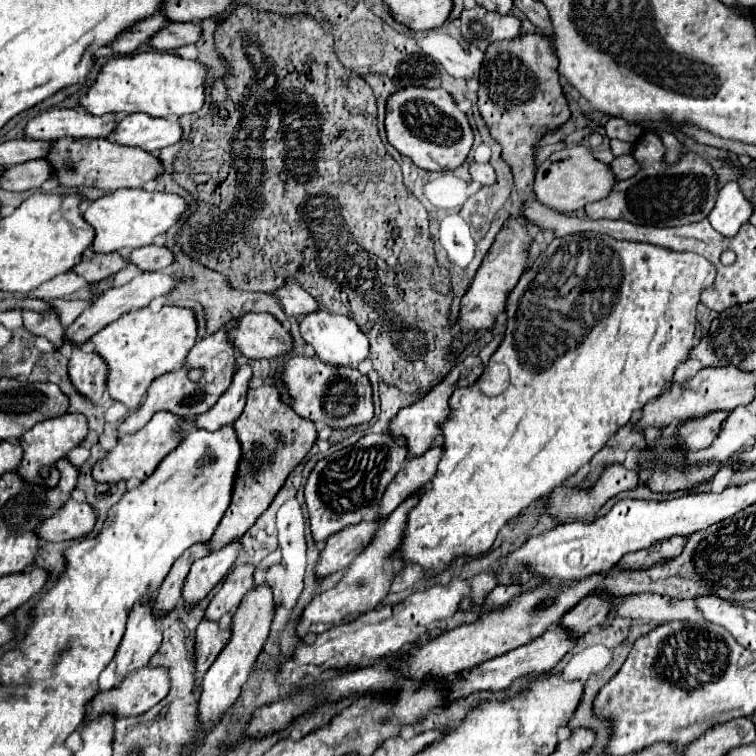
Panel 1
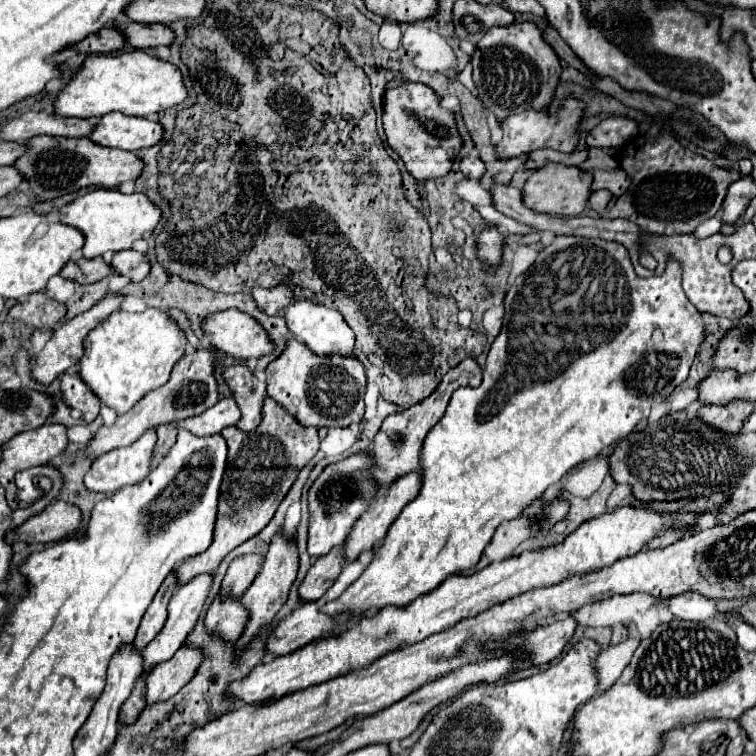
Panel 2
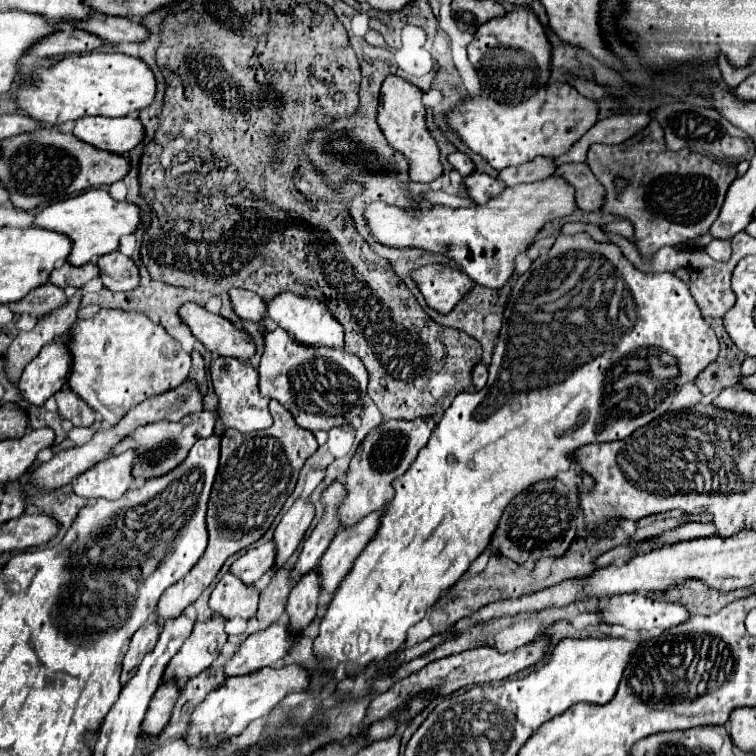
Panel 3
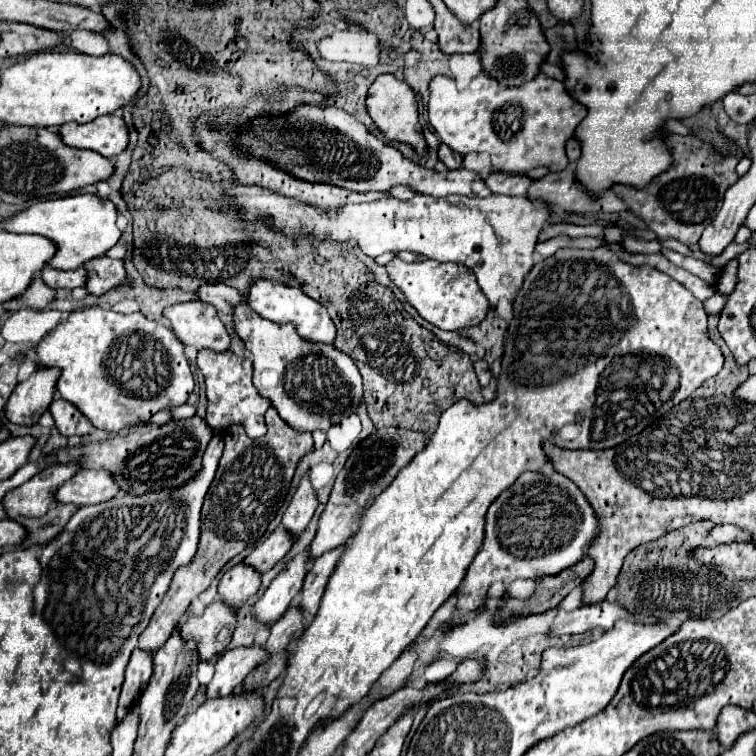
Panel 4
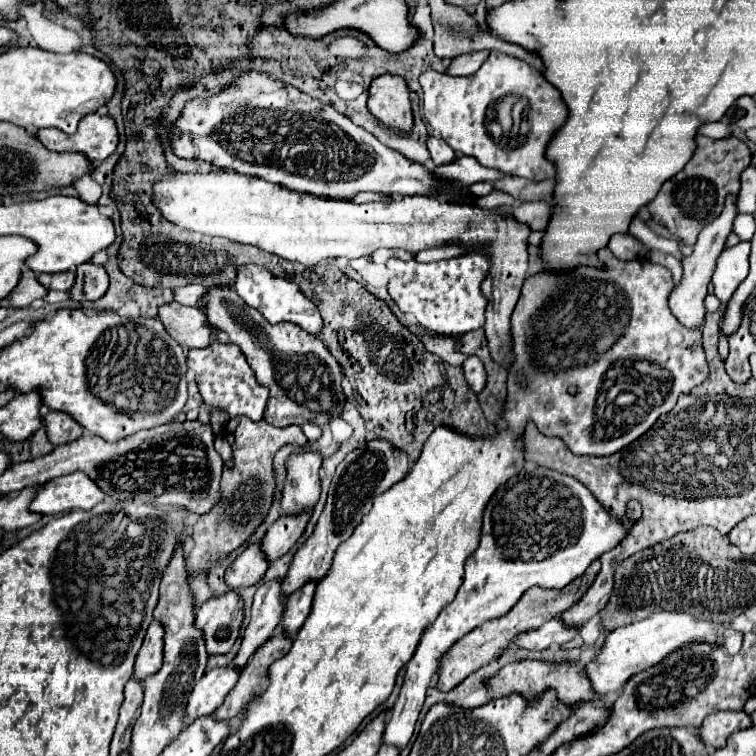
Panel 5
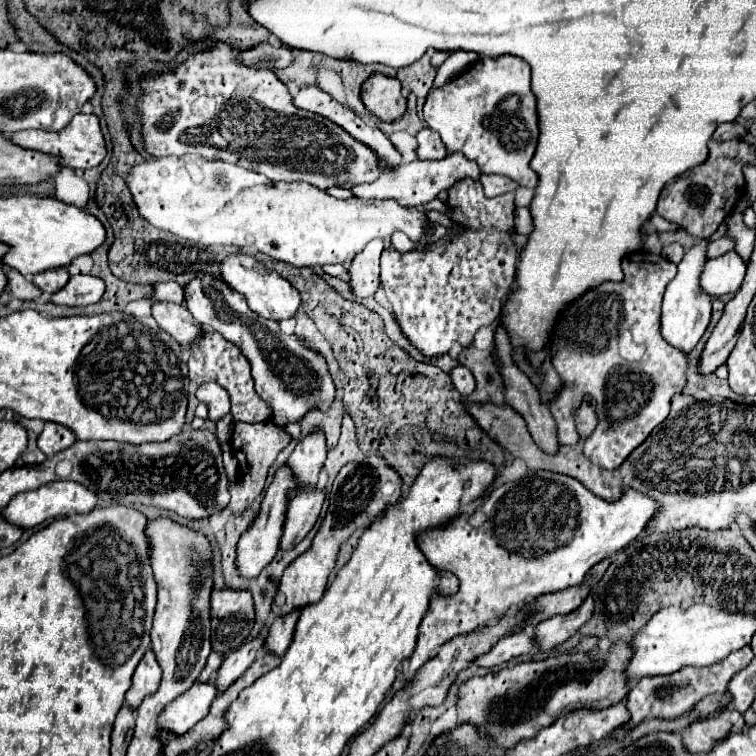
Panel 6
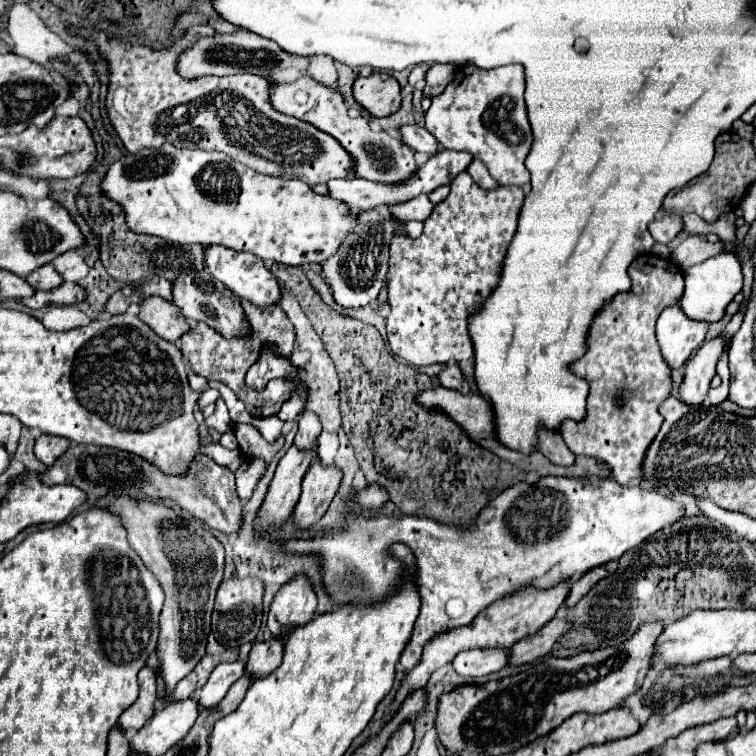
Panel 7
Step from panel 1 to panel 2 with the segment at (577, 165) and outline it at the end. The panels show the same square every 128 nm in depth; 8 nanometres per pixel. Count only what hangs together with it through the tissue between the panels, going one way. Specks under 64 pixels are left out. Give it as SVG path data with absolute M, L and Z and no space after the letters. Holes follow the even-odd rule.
M546 164L540 172L532 172L522 188L522 204L534 212L552 214L552 216L578 216L584 212L588 202L588 184L592 184L592 176L580 172L576 166L562 164Z

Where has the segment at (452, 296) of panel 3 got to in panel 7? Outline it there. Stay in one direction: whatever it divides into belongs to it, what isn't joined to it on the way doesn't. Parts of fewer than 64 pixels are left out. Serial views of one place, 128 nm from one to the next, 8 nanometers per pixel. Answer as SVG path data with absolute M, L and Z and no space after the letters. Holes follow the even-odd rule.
M462 172L458 174L454 180L452 180L452 190L448 194L446 200L442 200L440 204L434 206L434 212L428 216L428 220L424 222L424 232L420 238L412 240L408 236L396 236L396 240L392 240L392 248L390 248L390 270L388 270L388 302L390 302L390 314L386 318L386 332L388 332L388 344L390 344L390 350L408 360L408 362L414 362L416 366L428 366L428 364L446 364L450 360L470 360L474 356L474 348L472 348L472 340L468 336L468 316L478 308L478 304L490 296L492 288L496 288L496 280L500 278L500 264L502 264L502 258L504 258L504 252L516 232L516 220L518 220L518 212L522 208L522 202L524 202L524 192L518 188L518 186L500 186L496 190L484 190L480 188L476 182L472 182L470 174L468 172Z

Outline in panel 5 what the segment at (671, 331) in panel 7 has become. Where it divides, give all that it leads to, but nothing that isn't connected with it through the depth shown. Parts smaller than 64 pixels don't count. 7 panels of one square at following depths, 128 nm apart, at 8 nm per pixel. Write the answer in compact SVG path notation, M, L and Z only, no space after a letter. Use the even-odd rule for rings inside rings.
M728 198L726 200L726 206L724 206L724 212L712 222L708 224L700 236L698 236L698 242L694 244L694 252L682 260L682 280L674 286L674 290L670 292L670 298L668 298L668 304L670 304L670 312L674 314L674 318L688 330L694 330L694 328L700 328L702 322L704 322L704 316L706 316L706 308L704 308L704 298L706 298L706 288L710 284L710 278L712 278L712 268L716 266L716 258L720 256L720 252L724 250L724 242L728 238L728 234L732 232L732 222L734 222L734 216L736 216L736 198Z

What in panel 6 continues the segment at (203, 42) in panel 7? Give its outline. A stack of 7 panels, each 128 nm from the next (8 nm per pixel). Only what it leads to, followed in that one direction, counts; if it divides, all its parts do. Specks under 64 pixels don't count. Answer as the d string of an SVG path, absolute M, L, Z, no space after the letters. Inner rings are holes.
M270 36L268 40L248 48L248 50L236 50L236 58L240 64L246 64L250 68L286 68L294 62L292 50L278 42L274 36Z

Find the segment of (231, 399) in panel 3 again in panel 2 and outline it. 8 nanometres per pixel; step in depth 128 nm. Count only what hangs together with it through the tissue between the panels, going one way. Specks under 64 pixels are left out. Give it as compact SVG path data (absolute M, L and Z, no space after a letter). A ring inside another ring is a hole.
M234 364L222 368L222 378L236 400L242 418L236 428L242 432L250 432L260 424L260 412L266 396L266 384L260 382L244 364Z

